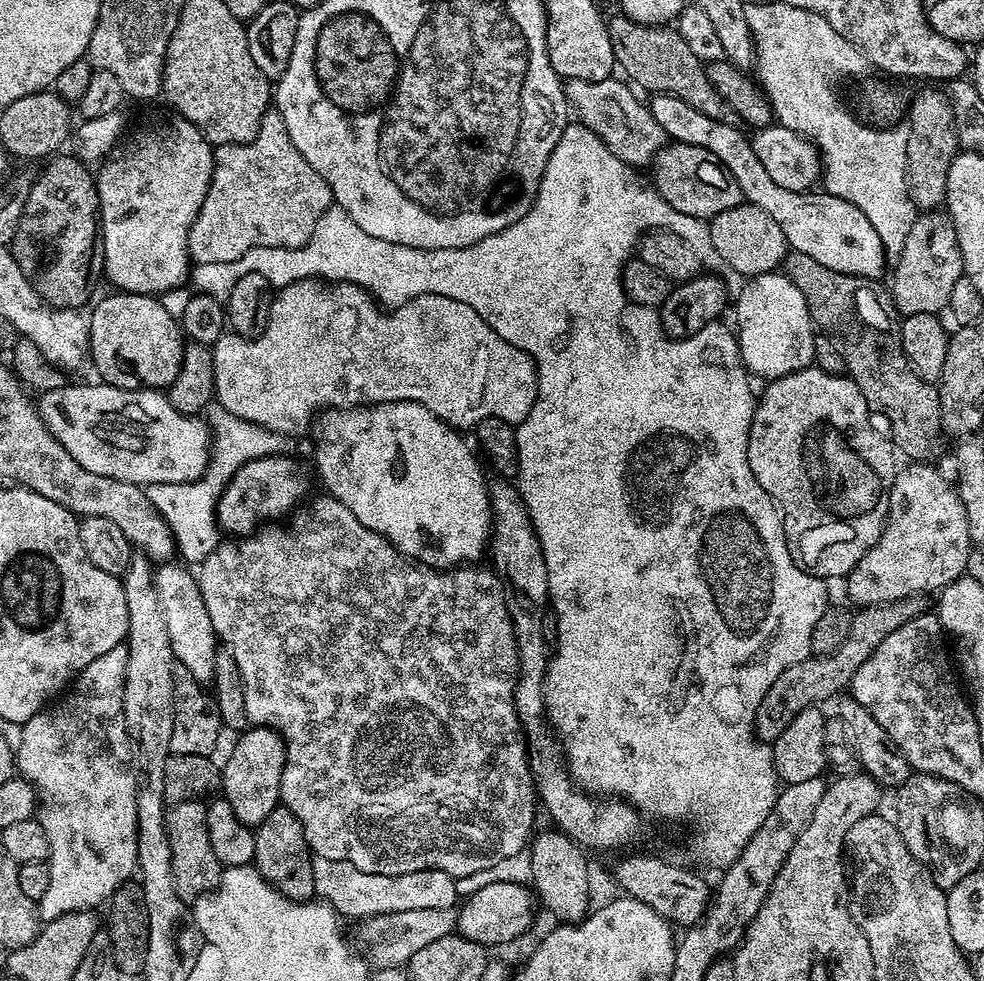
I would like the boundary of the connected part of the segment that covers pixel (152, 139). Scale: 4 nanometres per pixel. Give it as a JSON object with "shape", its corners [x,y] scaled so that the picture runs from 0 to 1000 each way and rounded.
{"shape":[[[178,116],[172,119],[164,126],[142,130],[134,140],[131,138],[110,156],[101,168],[102,176],[99,174],[96,179],[102,207],[102,239],[106,246],[106,281],[115,290],[115,295],[123,298],[162,303],[183,294],[193,281],[191,240],[215,185],[217,151],[199,126]]]}

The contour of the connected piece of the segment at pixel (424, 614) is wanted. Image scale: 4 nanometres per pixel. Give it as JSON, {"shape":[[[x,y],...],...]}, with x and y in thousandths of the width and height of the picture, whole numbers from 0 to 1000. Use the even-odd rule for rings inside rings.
{"shape":[[[326,504],[318,512],[314,522],[304,522],[302,521],[296,527],[296,530],[298,529],[297,538],[284,538],[286,536],[284,533],[276,532],[257,542],[255,546],[244,549],[236,548],[231,552],[225,552],[209,570],[203,572],[201,590],[205,614],[209,614],[209,626],[213,626],[213,634],[217,634],[217,642],[223,655],[232,661],[234,667],[238,667],[238,675],[242,675],[242,683],[246,687],[248,706],[250,707],[250,728],[253,739],[277,742],[289,753],[291,781],[287,785],[285,813],[288,823],[295,825],[299,834],[303,834],[303,838],[307,838],[307,846],[311,850],[311,858],[317,865],[318,873],[339,875],[339,879],[356,879],[356,883],[364,883],[364,887],[372,887],[372,891],[403,893],[429,887],[449,887],[461,895],[468,895],[467,893],[482,893],[484,895],[498,883],[506,883],[506,879],[534,867],[538,863],[539,853],[542,851],[541,839],[545,836],[547,812],[545,801],[541,797],[541,786],[537,780],[537,759],[524,727],[524,691],[528,688],[528,676],[526,675],[526,659],[524,657],[522,638],[516,625],[518,612],[514,607],[512,592],[504,586],[499,578],[464,577],[458,581],[444,581],[422,574],[408,565],[391,546],[368,536],[368,532],[364,532],[364,528],[360,528],[360,524],[356,524],[356,520],[352,520],[352,516],[348,516],[348,512],[343,512],[338,506]]]}

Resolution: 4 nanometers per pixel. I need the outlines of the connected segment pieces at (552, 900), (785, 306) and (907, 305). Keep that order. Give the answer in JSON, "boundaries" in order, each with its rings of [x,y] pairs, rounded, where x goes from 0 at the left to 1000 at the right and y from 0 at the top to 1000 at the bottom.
{"boundaries":[[[[560,847],[551,849],[549,853],[546,851],[540,857],[541,896],[539,901],[548,920],[550,917],[557,925],[558,932],[566,934],[569,942],[588,942],[600,929],[598,912],[602,909],[602,901],[598,898],[598,877],[593,874],[596,869],[574,848]]],[[[793,275],[763,282],[757,290],[760,291],[753,296],[752,303],[746,306],[747,333],[757,375],[765,384],[776,383],[775,386],[782,388],[822,374],[827,368],[830,339],[815,296],[811,296],[811,292]]],[[[936,215],[932,219],[931,225],[925,230],[925,239],[921,239],[917,259],[910,262],[909,269],[911,269],[911,274],[907,277],[904,301],[909,309],[911,309],[911,317],[915,319],[916,323],[924,322],[925,320],[958,319],[965,308],[965,299],[970,297],[970,291],[974,288],[974,283],[980,280],[978,255],[974,251],[972,235],[962,215]]]]}

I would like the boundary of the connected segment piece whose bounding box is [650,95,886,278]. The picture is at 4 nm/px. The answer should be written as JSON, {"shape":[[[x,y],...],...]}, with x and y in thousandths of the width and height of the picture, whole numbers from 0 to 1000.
{"shape":[[[664,97],[661,109],[665,124],[673,128],[680,144],[713,149],[713,153],[722,153],[722,157],[730,161],[746,186],[750,186],[753,201],[759,207],[778,214],[778,218],[791,226],[804,256],[823,259],[827,267],[835,267],[835,271],[843,271],[843,275],[852,275],[856,279],[883,283],[895,280],[893,277],[900,268],[896,243],[892,243],[892,236],[888,230],[884,230],[884,224],[880,218],[876,218],[876,214],[836,194],[808,196],[791,190],[791,186],[787,186],[787,181],[783,181],[783,177],[774,170],[774,165],[770,165],[763,142],[759,138],[756,140],[749,127],[730,124],[722,120],[722,116],[705,112],[705,108],[693,104],[693,100]]]}

